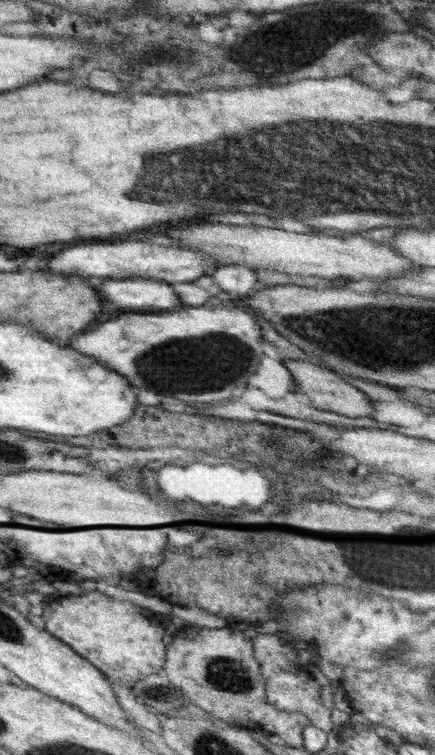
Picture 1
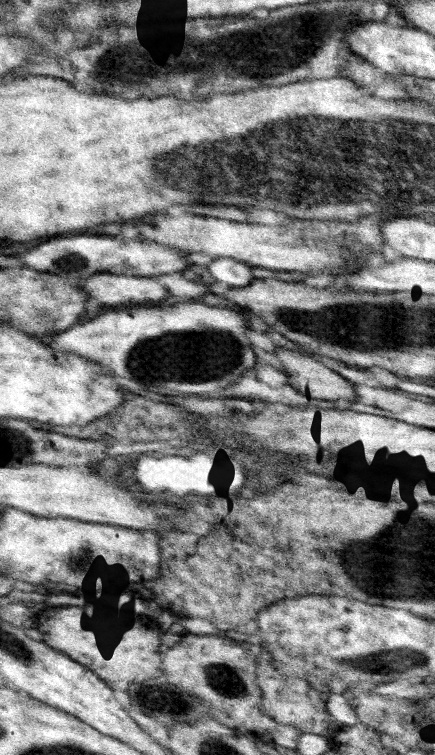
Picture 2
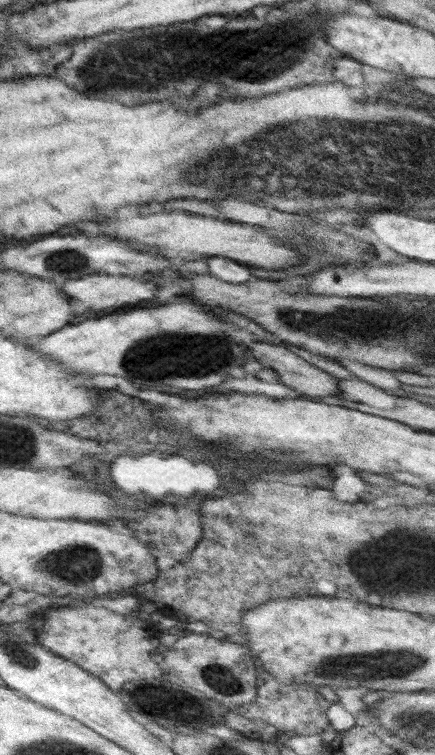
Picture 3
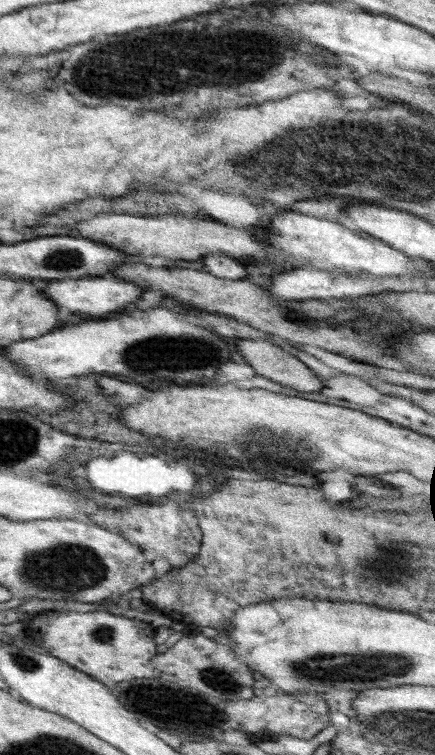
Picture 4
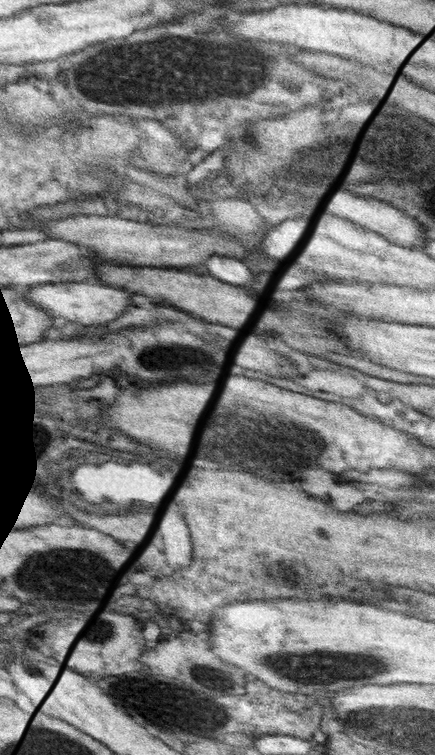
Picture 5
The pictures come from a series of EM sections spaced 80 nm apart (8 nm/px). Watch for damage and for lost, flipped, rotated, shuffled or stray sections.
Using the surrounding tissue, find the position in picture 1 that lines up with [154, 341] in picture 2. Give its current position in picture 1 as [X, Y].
[154, 348]

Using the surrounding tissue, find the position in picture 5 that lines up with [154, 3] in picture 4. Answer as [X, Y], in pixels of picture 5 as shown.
[160, 7]

